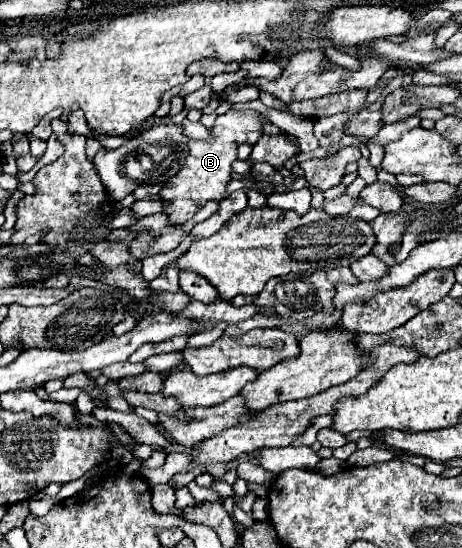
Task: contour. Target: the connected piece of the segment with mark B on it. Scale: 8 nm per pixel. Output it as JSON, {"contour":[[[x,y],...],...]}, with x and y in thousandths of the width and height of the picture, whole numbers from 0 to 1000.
{"contour":[[[494,203],[468,217],[468,228],[455,235],[459,254],[450,257],[407,257],[407,283],[390,305],[390,312],[355,330],[351,349],[329,356],[325,363],[346,363],[351,389],[368,400],[372,411],[390,411],[420,396],[429,381],[437,381],[450,367],[481,367],[489,352],[489,338],[502,327],[502,297],[515,290],[515,265],[537,261],[554,265],[554,257],[571,246],[571,228],[584,224],[576,210],[554,203]]]}

